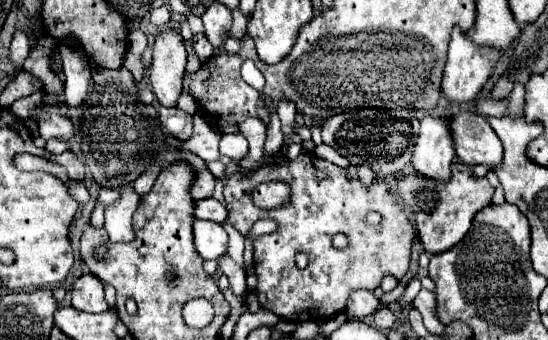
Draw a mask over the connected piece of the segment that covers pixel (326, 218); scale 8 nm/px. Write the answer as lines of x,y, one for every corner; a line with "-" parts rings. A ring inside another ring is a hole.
300,152
296,160
280,158
248,174
236,172
226,176
224,200
228,208
226,222
242,236
248,236
252,224
260,218
274,218
280,224
274,234
254,238
254,274
258,278
254,292
260,306
282,320
304,322
336,316
344,312
346,300
354,290
376,290
384,276
390,274
402,280
408,272
416,228
410,224
392,188
384,180
374,180
370,186
350,180
344,168
318,158
314,152
-
262,182
286,182
290,186
290,202
272,210
254,206
252,192
-
368,212
378,212
382,222
370,226
366,222
-
338,232
348,238
348,248
344,250
332,244
-
296,252
310,256
306,270
296,268

